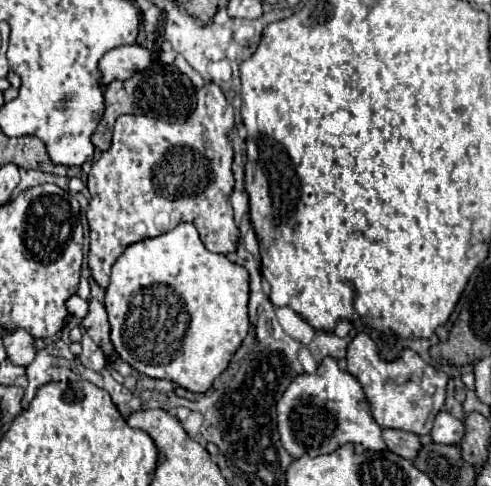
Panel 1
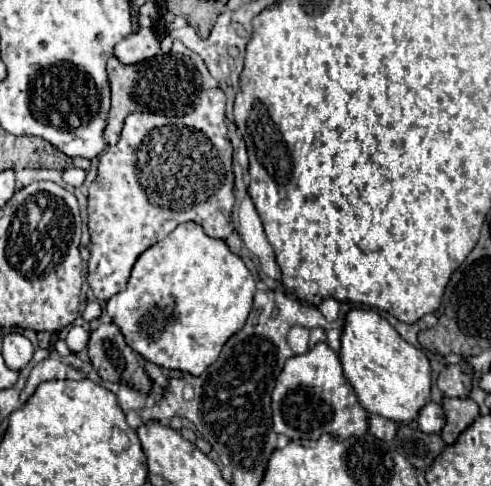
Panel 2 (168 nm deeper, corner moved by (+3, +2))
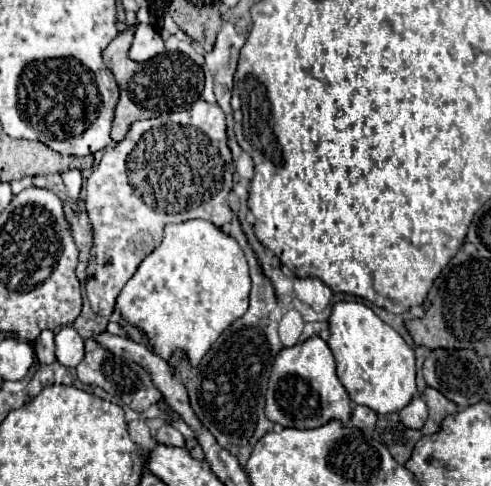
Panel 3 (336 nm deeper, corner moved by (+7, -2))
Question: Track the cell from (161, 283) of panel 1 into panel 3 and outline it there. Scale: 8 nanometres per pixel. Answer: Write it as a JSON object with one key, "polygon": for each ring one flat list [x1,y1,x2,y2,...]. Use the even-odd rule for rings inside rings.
{"polygon":[[193,219,165,227,161,245,141,261,115,307,127,325,143,333,155,355,169,359,179,349,195,367,217,337,247,313,249,289,249,267,237,241,213,223]]}

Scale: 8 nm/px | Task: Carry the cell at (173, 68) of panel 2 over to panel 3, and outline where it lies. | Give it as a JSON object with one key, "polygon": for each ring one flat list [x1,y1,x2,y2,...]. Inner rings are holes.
{"polygon":[[129,27,127,31,123,31,103,51,103,61,113,71,115,81,119,85,119,93,121,93,115,109,113,127,111,127,111,139,115,143,119,143,125,137,133,121,189,109,201,97,201,91,203,91,203,69,201,69,201,63,197,63,199,53,193,49,193,45,177,45,175,51,167,53,167,63,155,63,155,61,135,63,135,61,129,61,127,57,127,51,133,39,133,29,135,27]]}

